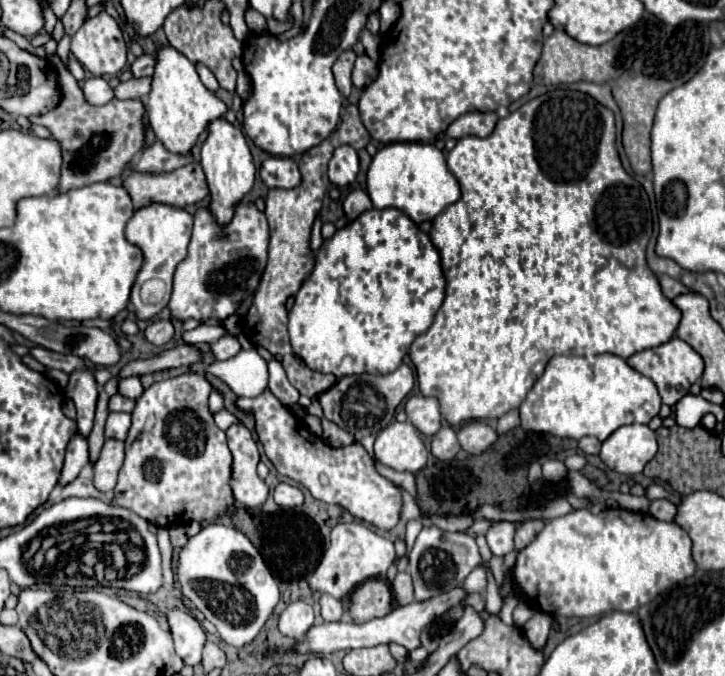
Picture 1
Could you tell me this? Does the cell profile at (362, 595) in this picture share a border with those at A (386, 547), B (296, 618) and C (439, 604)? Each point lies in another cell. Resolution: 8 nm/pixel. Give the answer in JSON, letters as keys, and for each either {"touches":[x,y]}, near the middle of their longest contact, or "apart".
{"A":{"touches":[364,581]},"B":"apart","C":{"touches":[370,619]}}

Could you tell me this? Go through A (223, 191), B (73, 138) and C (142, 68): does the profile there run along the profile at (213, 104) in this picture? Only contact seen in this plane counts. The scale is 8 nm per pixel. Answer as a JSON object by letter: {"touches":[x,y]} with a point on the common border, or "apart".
{"A":{"touches":[211,121]},"B":{"touches":[144,109]},"C":{"touches":[153,64]}}

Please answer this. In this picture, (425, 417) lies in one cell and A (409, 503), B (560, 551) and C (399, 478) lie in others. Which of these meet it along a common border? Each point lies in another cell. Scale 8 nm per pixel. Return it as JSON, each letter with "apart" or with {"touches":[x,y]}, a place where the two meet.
{"A":"apart","B":"apart","C":"apart"}

